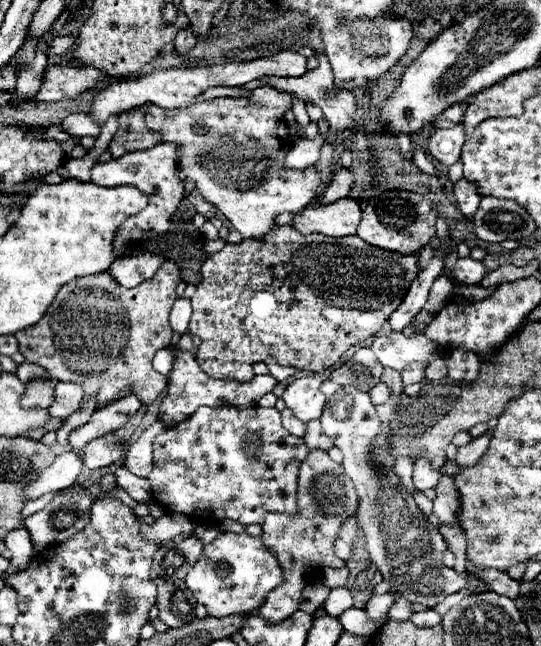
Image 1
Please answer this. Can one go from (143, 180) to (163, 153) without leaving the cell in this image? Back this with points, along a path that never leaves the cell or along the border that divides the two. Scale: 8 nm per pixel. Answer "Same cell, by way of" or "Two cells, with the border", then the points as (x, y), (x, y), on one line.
Same cell, by way of (150, 164)

